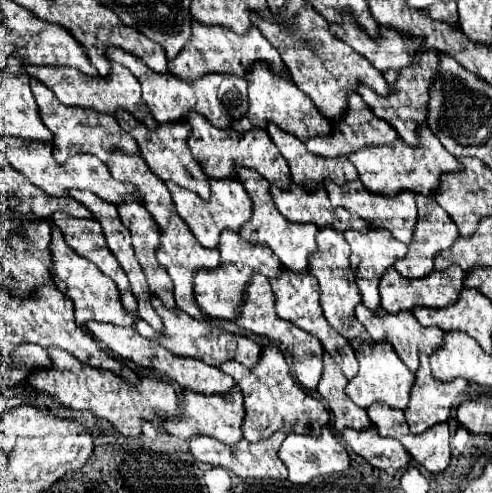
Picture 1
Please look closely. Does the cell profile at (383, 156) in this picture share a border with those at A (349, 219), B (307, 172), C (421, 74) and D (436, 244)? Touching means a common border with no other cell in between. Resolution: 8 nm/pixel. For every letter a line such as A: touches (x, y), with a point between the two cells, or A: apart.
A: apart
B: touches (354, 167)
C: touches (409, 144)
D: touches (424, 194)

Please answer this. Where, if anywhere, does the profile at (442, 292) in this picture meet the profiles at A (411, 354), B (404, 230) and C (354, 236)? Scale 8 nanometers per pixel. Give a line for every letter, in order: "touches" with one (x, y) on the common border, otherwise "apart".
A: touches (394, 313)
B: apart
C: touches (378, 285)

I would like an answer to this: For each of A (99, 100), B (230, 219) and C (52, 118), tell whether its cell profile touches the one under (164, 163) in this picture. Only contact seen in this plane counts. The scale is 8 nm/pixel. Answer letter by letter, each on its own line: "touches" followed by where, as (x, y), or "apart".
A: touches (135, 118)
B: touches (193, 191)
C: touches (128, 132)

